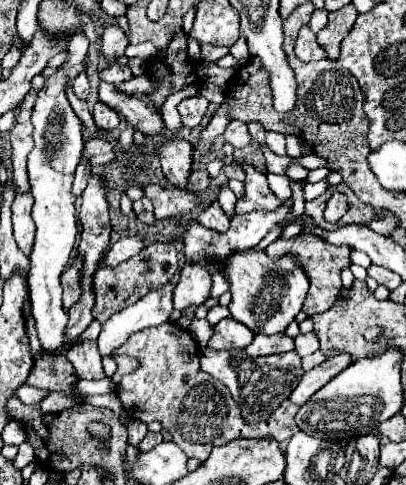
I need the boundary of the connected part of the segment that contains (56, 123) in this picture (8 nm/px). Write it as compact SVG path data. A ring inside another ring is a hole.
M74 34L68 42L68 60L46 78L44 88L38 92L32 124L34 124L34 148L28 154L28 176L34 196L32 218L36 222L36 242L30 254L30 272L28 272L28 292L32 302L32 318L36 320L36 332L42 342L42 348L48 354L60 354L68 344L64 338L66 312L62 308L62 286L60 274L64 272L70 252L76 240L76 208L72 196L74 170L82 156L82 122L74 114L68 98L66 86L78 74L86 70L84 60L88 54L88 38Z

